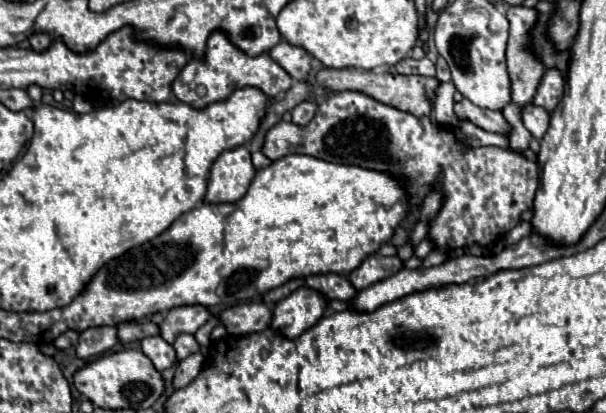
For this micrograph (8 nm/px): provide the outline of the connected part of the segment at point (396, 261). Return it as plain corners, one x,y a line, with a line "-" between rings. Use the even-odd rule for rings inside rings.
368,256
356,270
352,270
348,274
348,280
352,282
352,286
356,290
364,290
380,280
386,280
390,276
394,276
396,272
400,272
404,268
404,260
400,260
398,256

